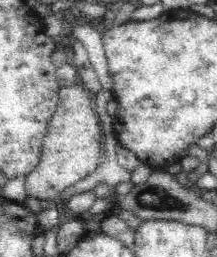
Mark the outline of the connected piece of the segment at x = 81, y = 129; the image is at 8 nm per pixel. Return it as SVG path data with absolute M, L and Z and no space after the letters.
M79 82L71 87L62 87L59 94L56 111L48 122L47 132L44 134L39 164L25 179L26 195L48 201L56 199L58 193L88 177L102 161L100 153L102 127L98 125L94 95Z

